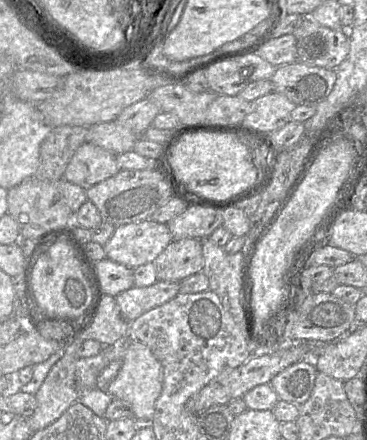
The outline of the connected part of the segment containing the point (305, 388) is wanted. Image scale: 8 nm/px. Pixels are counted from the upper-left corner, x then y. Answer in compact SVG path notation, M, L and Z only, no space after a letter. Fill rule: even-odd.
M303 359L278 373L270 384L279 400L300 406L309 399L316 375L317 369L313 359Z

